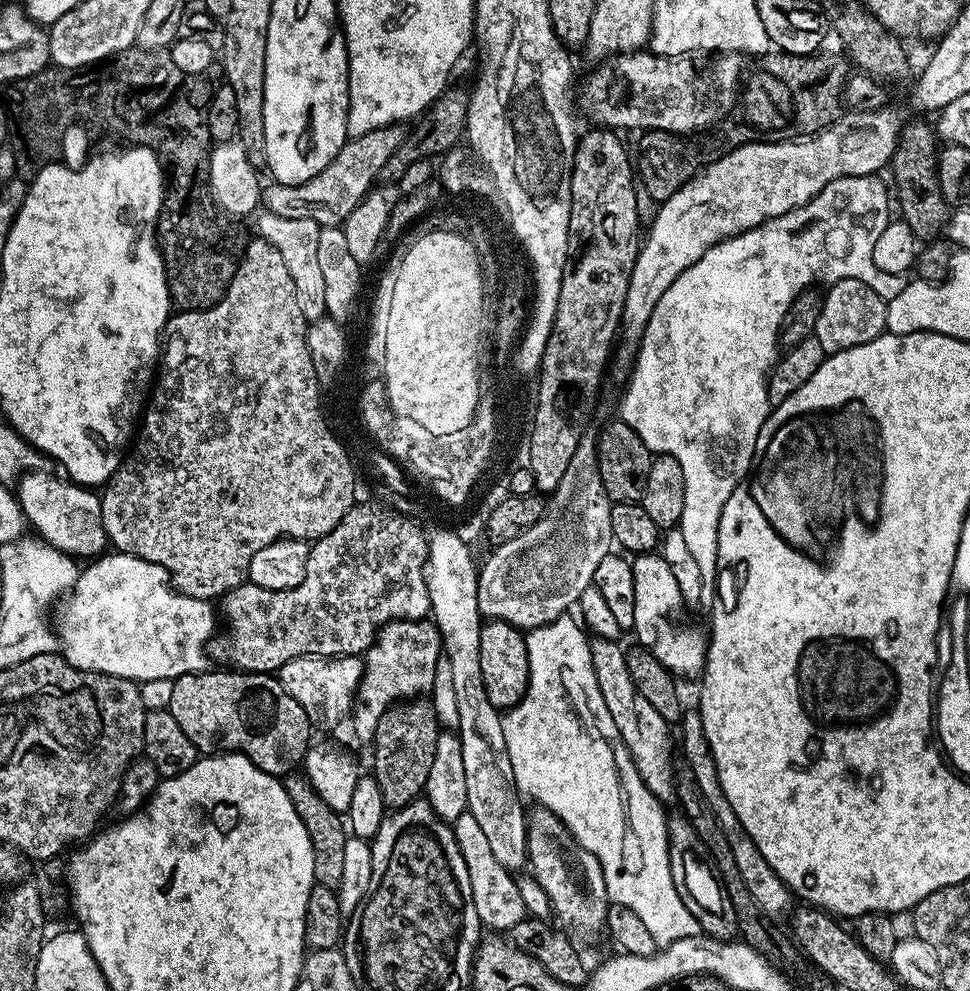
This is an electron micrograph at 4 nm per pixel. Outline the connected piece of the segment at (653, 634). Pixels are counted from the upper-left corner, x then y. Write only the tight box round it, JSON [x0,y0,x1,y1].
[631,554,708,677]

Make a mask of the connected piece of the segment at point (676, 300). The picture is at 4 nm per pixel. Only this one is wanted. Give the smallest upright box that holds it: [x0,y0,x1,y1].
[632,175,906,605]

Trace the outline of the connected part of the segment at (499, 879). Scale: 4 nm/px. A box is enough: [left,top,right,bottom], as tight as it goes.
[454,812,526,930]

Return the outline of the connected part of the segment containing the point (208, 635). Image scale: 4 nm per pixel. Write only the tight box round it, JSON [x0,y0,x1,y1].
[54,551,218,682]

